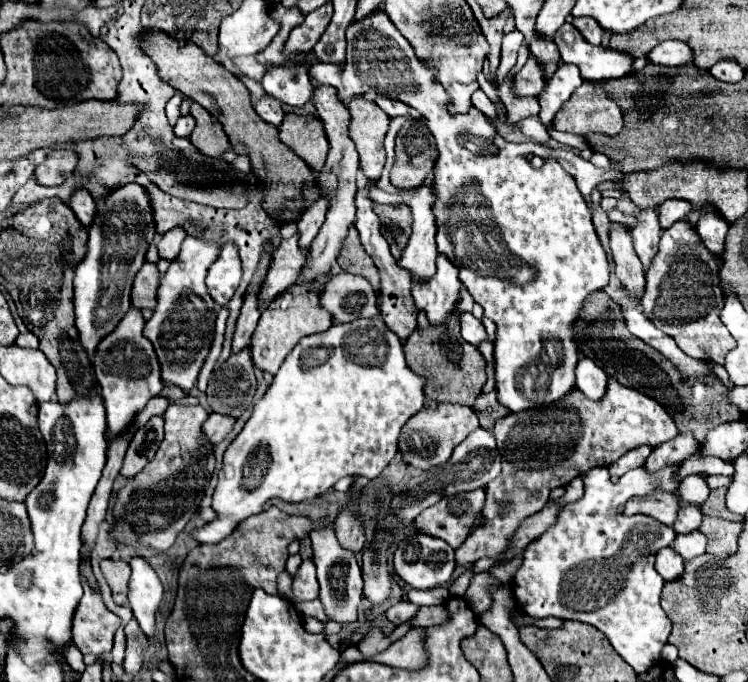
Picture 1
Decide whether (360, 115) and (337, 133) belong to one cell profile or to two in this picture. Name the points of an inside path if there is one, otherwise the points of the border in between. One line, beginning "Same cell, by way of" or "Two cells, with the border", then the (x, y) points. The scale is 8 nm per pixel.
Two cells, with the border (346, 102), (346, 107), (349, 109), (350, 114), (350, 122), (348, 127), (349, 138), (351, 138), (351, 140), (355, 143), (359, 155), (360, 169)

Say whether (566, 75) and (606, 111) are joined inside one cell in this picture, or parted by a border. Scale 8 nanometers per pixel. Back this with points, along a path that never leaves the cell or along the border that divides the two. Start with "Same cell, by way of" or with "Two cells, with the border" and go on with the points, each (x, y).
Two cells, with the border (551, 127), (553, 118), (561, 109), (561, 106), (571, 99), (575, 90), (584, 81)

